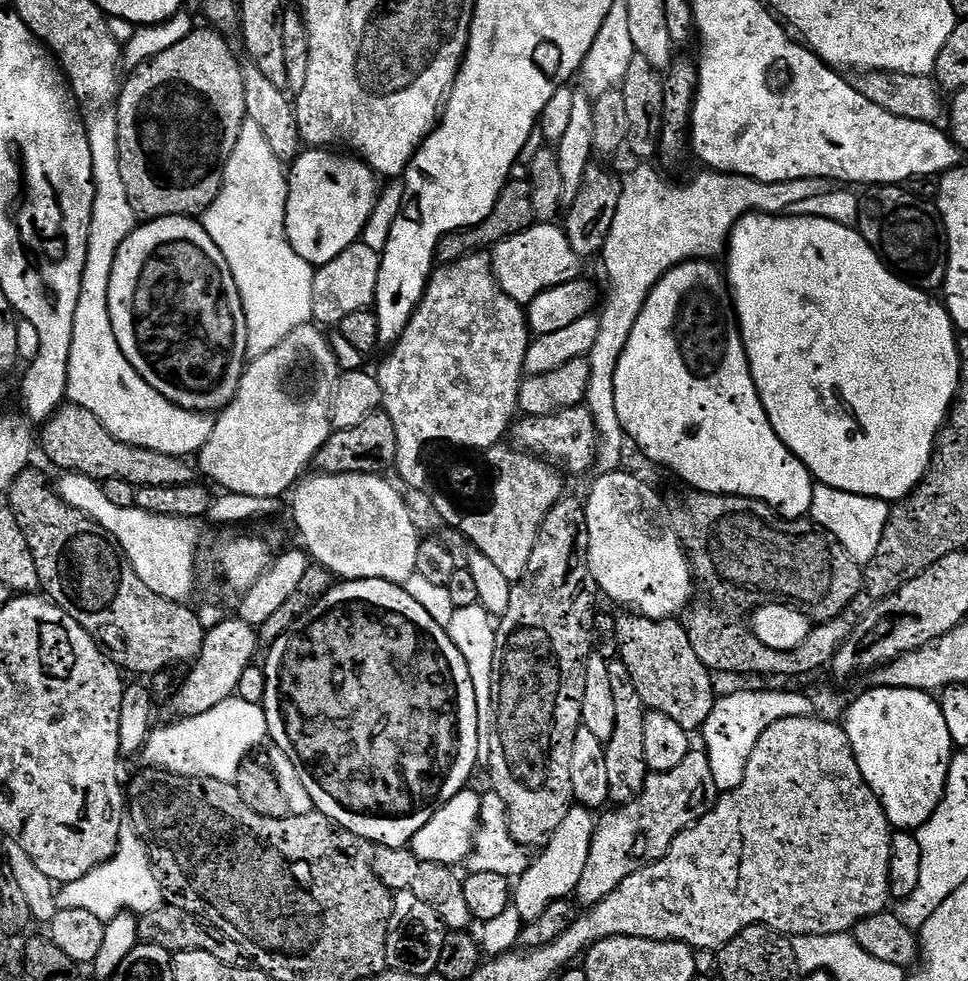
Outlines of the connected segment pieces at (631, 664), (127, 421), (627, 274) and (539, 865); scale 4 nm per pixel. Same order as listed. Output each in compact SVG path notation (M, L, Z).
M635 612L623 614L616 622L618 656L624 660L643 704L649 711L666 714L689 734L703 729L718 696L711 692L713 673L690 645L685 625L676 618L651 620Z
M104 110L101 116L87 121L88 141L92 155L92 181L96 187L94 214L88 239L86 270L82 274L82 294L78 298L78 310L74 310L74 342L70 346L70 374L67 399L82 406L122 442L146 450L154 450L171 456L185 458L199 453L212 433L211 415L191 412L170 402L150 382L146 382L130 366L126 354L114 338L114 326L110 322L110 274L122 242L138 227L138 213L132 208L126 194L126 182L122 182L120 147L116 118Z
M636 166L632 173L622 180L622 199L618 201L618 214L614 214L614 226L610 226L610 234L604 243L602 259L604 272L608 275L608 284L612 289L604 302L604 309L598 312L598 338L587 354L590 366L590 386L586 407L596 423L596 433L600 441L596 447L595 467L601 473L615 472L621 467L620 455L624 452L626 437L622 422L618 422L618 405L614 403L614 370L618 370L618 358L622 358L622 350L626 350L626 342L630 342L630 333L634 330L634 322L638 322L638 314L642 314L642 306L646 298L654 290L656 283L664 275L688 260L712 260L716 256L723 257L732 236L734 226L744 216L763 214L778 216L785 214L791 205L807 201L809 198L830 194L834 189L833 181L822 178L802 178L790 182L758 182L754 178L735 176L733 172L701 171L701 176L693 178L689 184L675 184L667 180L660 172L648 168L652 166Z
M569 818L562 822L548 843L543 845L538 859L529 863L529 868L515 883L512 906L518 910L523 923L536 920L550 903L569 899L577 888L590 854L592 830L584 821Z

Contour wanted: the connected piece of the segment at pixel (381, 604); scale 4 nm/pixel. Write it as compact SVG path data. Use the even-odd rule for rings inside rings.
M346 580L333 583L332 589L325 596L319 597L309 608L308 613L278 642L267 649L268 661L263 661L265 674L265 698L262 703L268 735L271 743L286 752L294 762L307 793L313 799L315 811L322 813L354 834L361 842L381 848L408 848L414 834L434 818L434 814L454 794L465 791L469 787L468 779L472 771L478 767L478 702L474 698L474 682L470 682L470 666L466 666L466 658L454 646L448 636L448 630L438 626L430 614L426 614L423 606L418 606L410 594L399 584L391 584L385 580Z

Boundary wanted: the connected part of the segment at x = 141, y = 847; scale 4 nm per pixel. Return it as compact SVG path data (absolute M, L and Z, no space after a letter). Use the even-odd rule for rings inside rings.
M125 830L120 836L120 844L111 860L100 864L81 880L63 885L58 892L60 908L90 910L99 920L108 923L121 912L143 914L159 908L165 903L164 892L155 872L152 871L152 859L148 856L148 847L135 831Z

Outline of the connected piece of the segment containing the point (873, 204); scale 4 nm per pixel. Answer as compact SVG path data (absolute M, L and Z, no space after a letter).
M876 186L868 197L860 201L860 218L858 231L864 241L880 256L880 259L896 273L897 276L932 294L943 289L944 279L948 273L948 236L944 232L944 222L935 211L932 212L925 201L907 192L904 186Z

